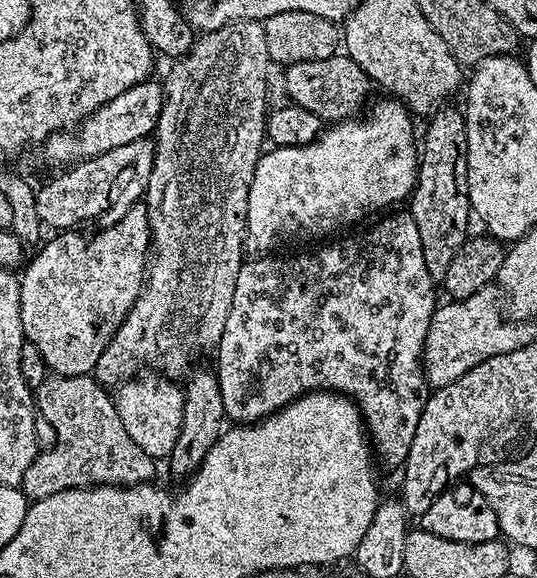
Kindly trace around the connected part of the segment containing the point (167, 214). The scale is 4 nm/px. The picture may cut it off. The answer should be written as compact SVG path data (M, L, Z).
M242 20L221 26L221 30L204 32L195 41L195 45L186 54L174 61L171 73L167 76L163 89L163 105L161 106L160 118L155 124L153 143L155 147L155 158L153 160L152 174L149 175L149 184L145 195L145 207L147 210L147 221L151 231L151 250L149 263L146 267L146 279L143 281L143 288L135 304L128 311L122 324L116 329L114 336L108 342L107 348L96 362L93 375L75 377L48 375L37 388L37 412L40 417L47 419L49 427L55 431L55 445L51 449L40 451L25 470L21 491L28 498L42 498L49 494L57 494L61 490L70 488L94 488L96 486L130 486L133 484L146 484L154 481L156 461L133 438L129 438L129 430L115 409L114 399L106 392L97 381L107 384L110 380L122 382L132 379L140 371L142 364L152 364L156 373L168 378L183 378L188 375L192 367L191 356L198 354L202 348L218 349L221 342L221 334L225 334L225 321L229 318L229 310L233 306L233 290L237 290L237 274L245 262L245 245L247 243L247 211L249 210L249 186L253 186L253 174L257 170L257 162L265 151L265 133L267 130L267 118L269 115L269 103L267 104L267 68L272 67L269 58L269 46L265 42L265 30L262 23L257 20Z

